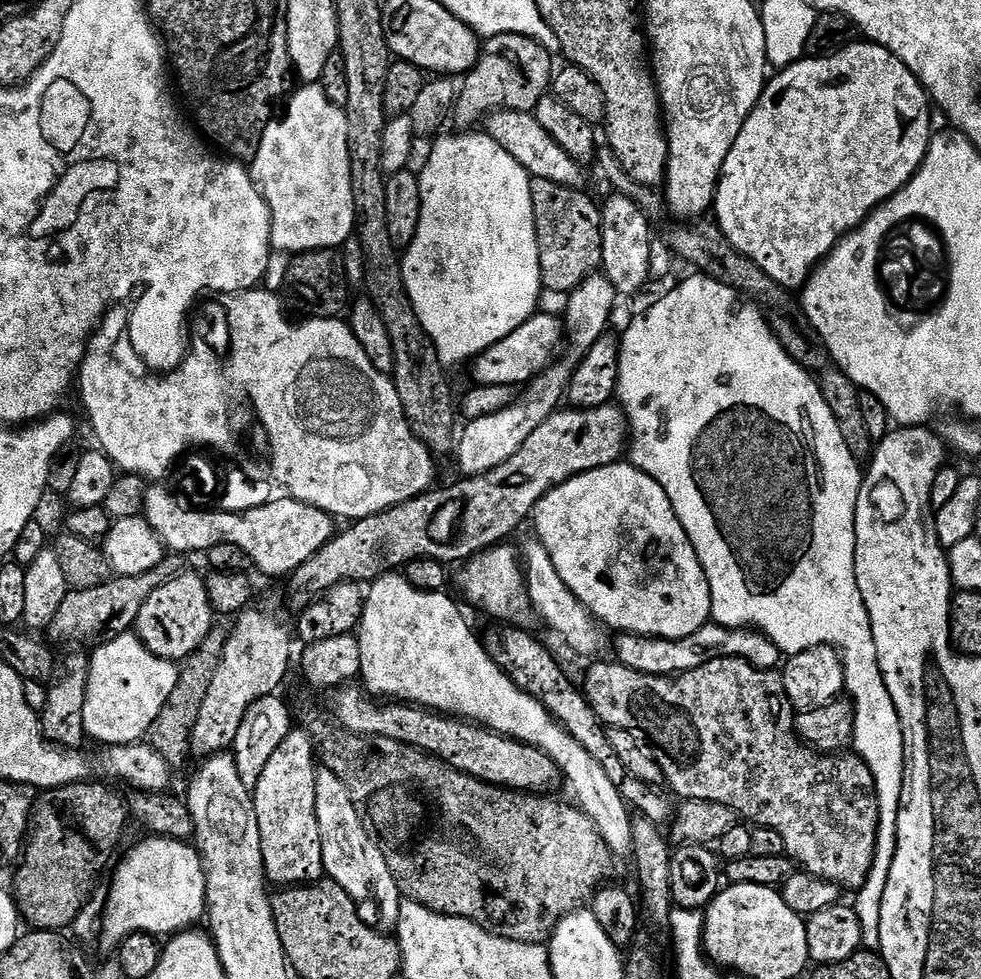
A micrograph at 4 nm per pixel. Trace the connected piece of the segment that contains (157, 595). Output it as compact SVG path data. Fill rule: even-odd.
M188 570L181 571L170 582L158 586L150 598L146 598L146 606L142 606L142 614L138 614L134 631L146 647L158 658L173 662L183 662L206 638L214 623L214 613L210 606L210 598L206 594L205 577L195 576Z

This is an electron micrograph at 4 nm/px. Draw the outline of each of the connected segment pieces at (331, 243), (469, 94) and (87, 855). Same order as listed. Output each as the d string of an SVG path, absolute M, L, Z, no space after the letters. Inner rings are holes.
M304 86L299 90L301 92L293 94L284 117L273 119L269 124L262 146L250 162L252 179L256 181L272 215L272 247L279 251L281 248L287 254L313 252L319 248L339 249L349 243L356 228L345 109L330 102L319 86Z
M504 32L501 34L501 36L496 36L493 38L492 41L485 43L482 48L482 55L480 57L479 62L476 64L475 68L472 69L471 72L467 73L463 77L462 80L462 87L460 89L460 94L459 96L456 97L456 106L454 109L454 124L456 120L456 124L458 127L457 129L460 130L472 130L475 128L472 128L475 126L476 123L483 121L485 117L487 117L489 114L498 112L498 111L506 111L506 112L531 112L535 113L536 110L536 104L539 102L540 99L543 98L543 96L549 95L550 92L550 85L552 82L552 77L554 75L554 67L552 68L552 56L550 53L547 52L546 49L544 48L545 45L541 43L541 41L538 40L533 40L531 35L524 34L524 36L519 36L518 33L516 32Z
M50 804L37 807L34 816L36 827L28 834L21 852L20 865L9 884L9 892L18 899L21 915L36 912L36 920L29 927L37 931L63 931L75 923L85 904L93 899L100 872L101 853L75 827L64 824L59 809Z

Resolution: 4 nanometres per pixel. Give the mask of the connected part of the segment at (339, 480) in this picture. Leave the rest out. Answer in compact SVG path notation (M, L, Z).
M237 292L223 297L223 311L226 313L226 325L230 327L235 337L241 338L244 345L243 363L252 371L252 396L256 396L260 404L260 413L268 425L268 432L272 432L272 444L276 444L276 472L280 475L281 489L288 492L287 495L294 500L300 500L303 504L309 504L320 508L333 518L355 522L378 514L387 508L393 508L395 504L401 504L407 500L413 500L433 487L436 480L436 464L431 449L427 448L411 430L409 420L404 414L402 400L398 396L393 377L386 372L379 372L366 358L366 350L354 338L351 327L343 319L318 320L304 318L300 325L291 324L280 300L272 292Z

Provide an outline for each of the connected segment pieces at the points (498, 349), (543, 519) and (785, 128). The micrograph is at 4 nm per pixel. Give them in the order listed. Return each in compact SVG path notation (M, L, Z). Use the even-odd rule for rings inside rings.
M533 314L526 323L518 326L518 330L514 330L498 343L489 345L485 352L475 357L471 367L473 366L472 372L476 375L475 383L477 385L493 384L494 386L502 386L503 384L511 384L513 386L527 386L537 376L552 367L557 359L556 351L559 348L561 351L562 345L565 343L566 329L559 315L540 315Z
M621 462L602 466L598 470L583 472L581 476L570 478L564 484L551 488L543 498L536 503L534 521L536 520L535 535L544 543L544 549L550 554L550 562L554 562L554 570L566 582L568 589L580 599L585 608L592 613L593 617L601 625L609 624L620 634L634 636L646 636L653 640L674 640L677 642L687 641L696 632L700 632L709 623L712 615L712 595L706 574L702 570L702 562L698 562L698 554L662 486L654 478L647 476L641 468L631 462Z
M850 43L842 51L835 52L832 56L805 58L797 64L791 64L788 68L779 69L775 73L776 77L773 80L771 77L765 83L764 92L761 94L759 102L746 118L746 122L726 158L724 168L720 171L720 184L716 188L714 201L715 223L720 225L725 240L734 246L734 250L738 250L743 256L753 260L781 288L803 289L813 268L832 253L832 249L843 236L848 235L853 228L858 228L875 208L879 208L898 190L905 188L912 175L920 169L920 164L928 153L928 144L934 135L933 109L930 107L930 97L924 91L924 85L921 84L920 79L893 52L886 50L881 44L860 43Z

